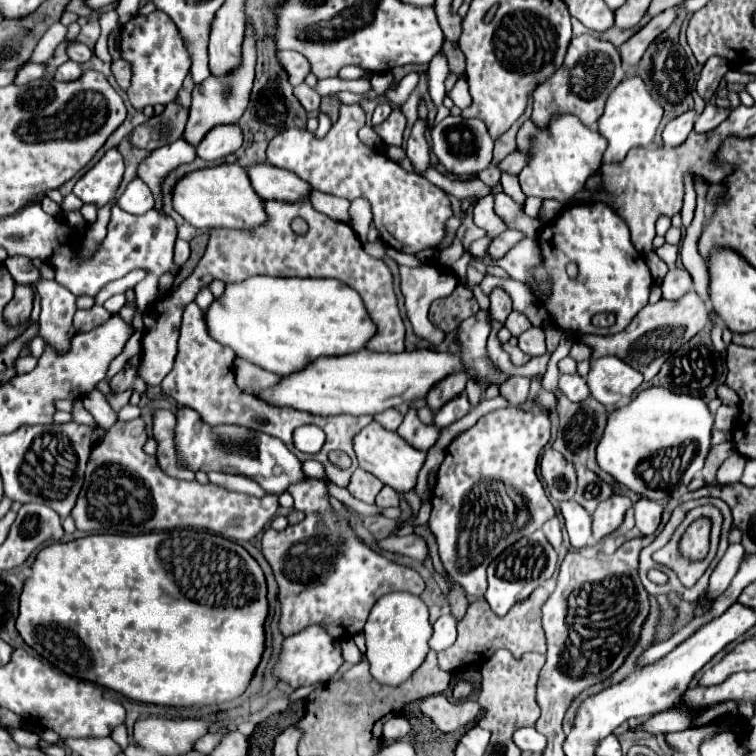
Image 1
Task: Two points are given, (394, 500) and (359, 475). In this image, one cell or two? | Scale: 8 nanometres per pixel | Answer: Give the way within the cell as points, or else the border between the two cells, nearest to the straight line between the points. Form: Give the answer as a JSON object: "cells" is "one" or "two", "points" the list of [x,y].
{"cells":"two","points":[[375,504],[375,500],[378,496],[378,493],[380,493],[380,491],[385,486]]}

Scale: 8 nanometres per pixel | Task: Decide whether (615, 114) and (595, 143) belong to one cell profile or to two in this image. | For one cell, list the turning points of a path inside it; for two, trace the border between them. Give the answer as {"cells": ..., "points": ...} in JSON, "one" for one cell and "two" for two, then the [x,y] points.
{"cells":"two","points":[[596,129],[600,132],[600,135],[603,135],[607,139],[608,142],[608,148],[606,149],[606,152],[603,156],[603,163]]}

